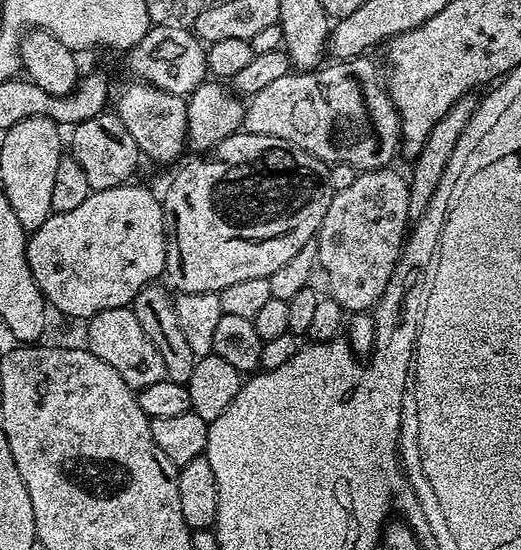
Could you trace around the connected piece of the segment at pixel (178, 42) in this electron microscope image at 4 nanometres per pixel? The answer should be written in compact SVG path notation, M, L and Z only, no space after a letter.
M151 25L144 40L131 48L125 58L127 64L134 69L135 79L173 94L189 96L208 78L206 46L185 25Z

